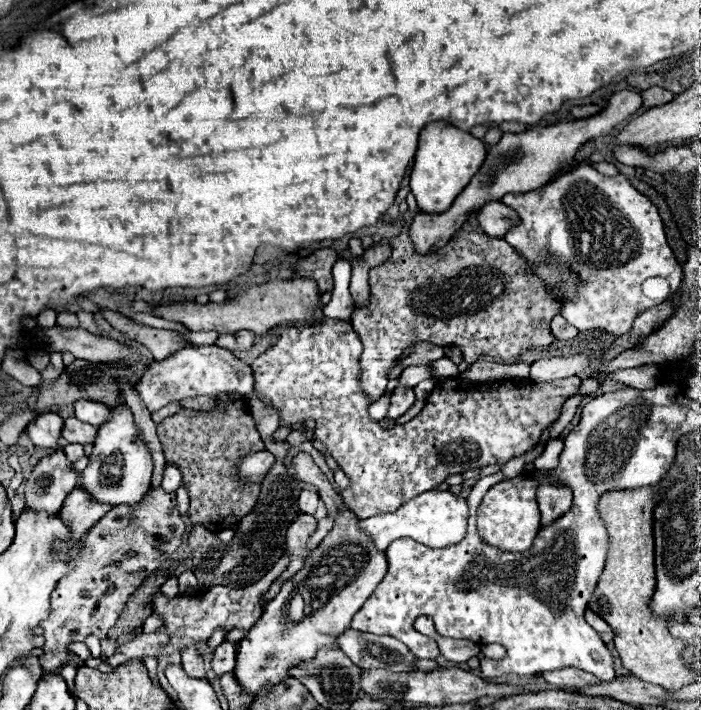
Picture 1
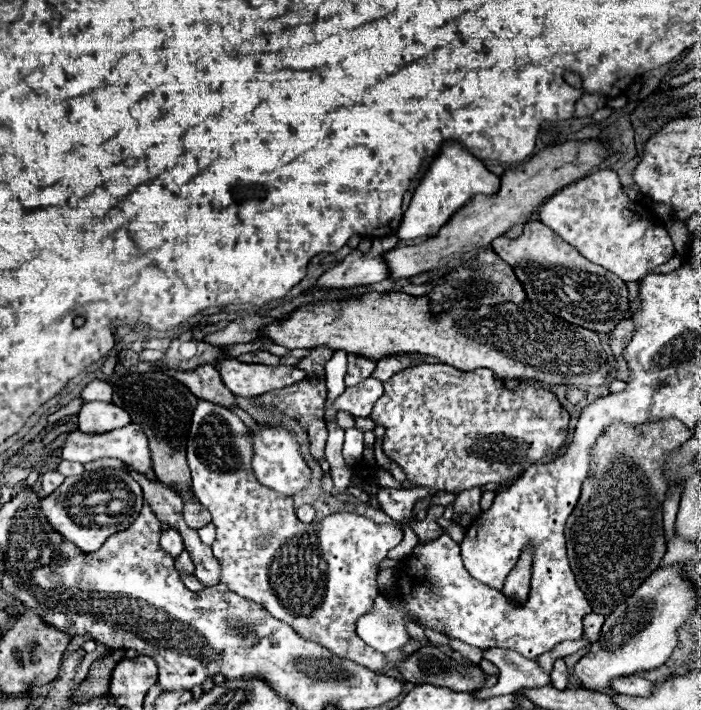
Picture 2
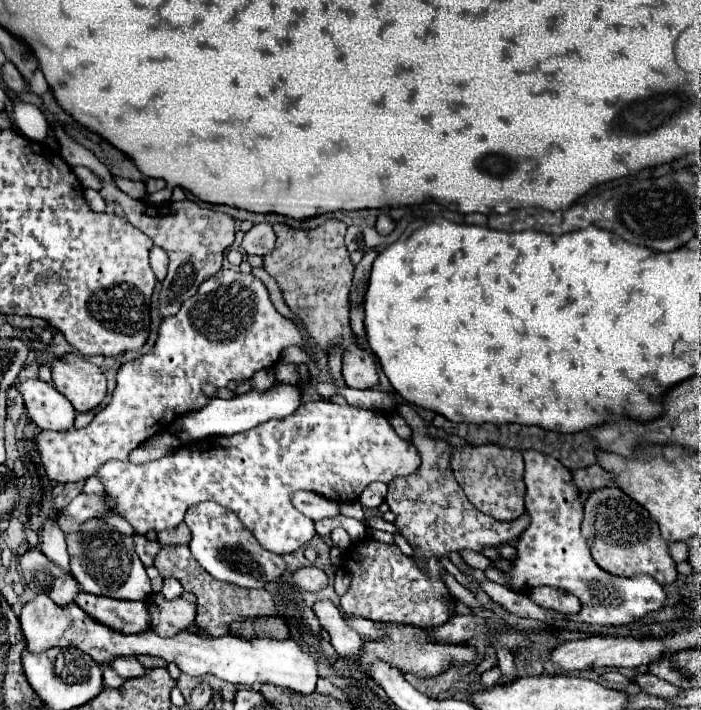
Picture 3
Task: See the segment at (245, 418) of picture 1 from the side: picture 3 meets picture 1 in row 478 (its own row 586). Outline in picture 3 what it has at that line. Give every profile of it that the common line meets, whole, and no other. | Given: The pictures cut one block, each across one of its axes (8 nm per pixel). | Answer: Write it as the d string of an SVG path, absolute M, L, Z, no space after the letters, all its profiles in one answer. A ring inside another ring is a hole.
M170 544L170 546L162 546L162 550L156 554L154 560L154 568L166 578L166 576L174 576L188 592L196 594L198 598L198 612L196 612L196 624L208 634L208 636L224 636L228 634L228 626L234 620L242 620L242 618L260 618L260 616L268 616L268 614L276 614L274 608L274 600L272 596L262 588L262 590L246 590L240 586L232 586L232 584L224 584L218 582L216 578L208 576L208 572L204 572L204 568L200 568L200 564L196 564L196 560L192 558L192 552L186 544Z

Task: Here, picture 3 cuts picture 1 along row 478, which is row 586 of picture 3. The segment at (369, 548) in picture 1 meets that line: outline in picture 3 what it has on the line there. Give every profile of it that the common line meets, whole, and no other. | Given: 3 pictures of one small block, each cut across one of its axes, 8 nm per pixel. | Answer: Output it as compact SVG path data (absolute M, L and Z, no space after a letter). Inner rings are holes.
M308 566L308 568L300 568L294 572L294 580L296 586L302 590L322 590L328 586L328 576L324 570L316 568L316 566Z

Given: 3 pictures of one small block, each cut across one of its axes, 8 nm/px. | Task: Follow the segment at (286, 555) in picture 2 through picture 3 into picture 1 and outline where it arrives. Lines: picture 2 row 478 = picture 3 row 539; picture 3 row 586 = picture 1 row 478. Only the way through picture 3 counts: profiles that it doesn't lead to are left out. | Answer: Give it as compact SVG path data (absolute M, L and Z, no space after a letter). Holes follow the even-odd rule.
M266 450L264 452L254 452L254 454L248 454L242 460L238 470L240 470L240 476L242 476L244 482L262 482L274 462L276 460L270 452L266 452Z

